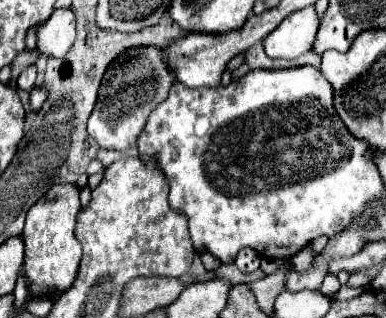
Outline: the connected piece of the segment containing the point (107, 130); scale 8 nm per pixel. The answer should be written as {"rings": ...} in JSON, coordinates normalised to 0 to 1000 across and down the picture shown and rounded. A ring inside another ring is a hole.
{"rings":[[[360,148],[319,167],[298,198],[282,204],[256,274],[256,311],[231,368],[225,412],[272,469],[329,475],[355,456],[355,431],[376,399],[386,355],[433,311],[448,236],[417,186],[422,160],[407,148]]]}

